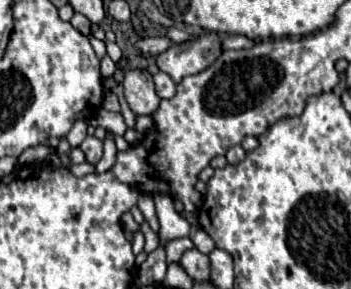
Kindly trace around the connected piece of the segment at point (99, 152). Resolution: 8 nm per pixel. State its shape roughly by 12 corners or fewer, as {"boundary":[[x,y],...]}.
{"boundary":[[87,136],[79,148],[91,164],[103,156],[103,142],[95,136]]}

